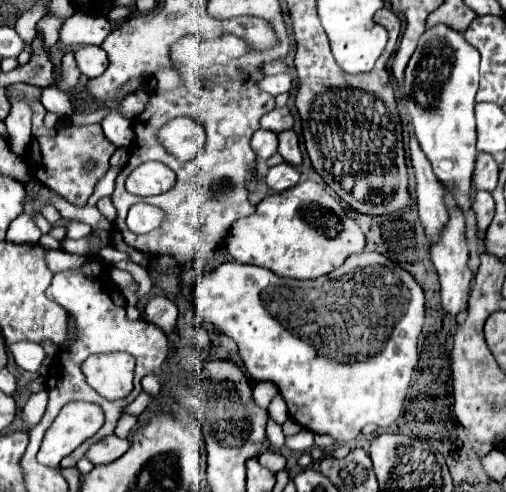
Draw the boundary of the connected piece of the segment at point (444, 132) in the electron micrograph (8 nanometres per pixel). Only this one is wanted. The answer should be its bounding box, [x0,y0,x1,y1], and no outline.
[402,25,478,213]

